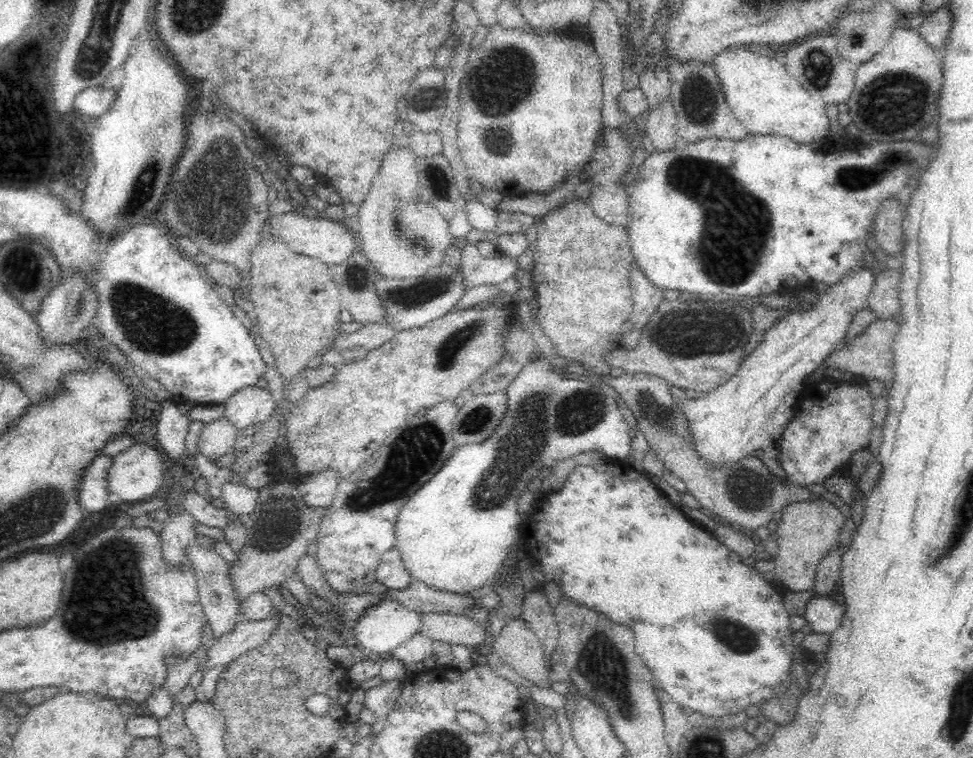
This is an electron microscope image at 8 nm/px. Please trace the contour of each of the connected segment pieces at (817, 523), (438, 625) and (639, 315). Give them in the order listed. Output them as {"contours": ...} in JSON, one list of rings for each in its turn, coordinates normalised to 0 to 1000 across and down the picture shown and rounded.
{"contours":[[[[835,661],[806,668],[800,690],[800,732],[794,737],[798,744],[793,765],[804,780],[835,780],[838,772],[841,744],[859,720],[861,707],[867,694],[865,677],[853,662]]],[[[432,810],[432,836],[444,846],[477,851],[483,856],[497,847],[502,828],[479,811]]],[[[649,348],[647,375],[650,375],[650,400],[652,401],[652,412],[650,412],[650,426],[654,437],[662,441],[662,433],[666,430],[666,420],[670,420],[670,414],[674,412],[678,396],[682,396],[680,385],[676,380],[670,380],[668,372],[660,364],[660,359],[656,356],[656,350]]]]}

